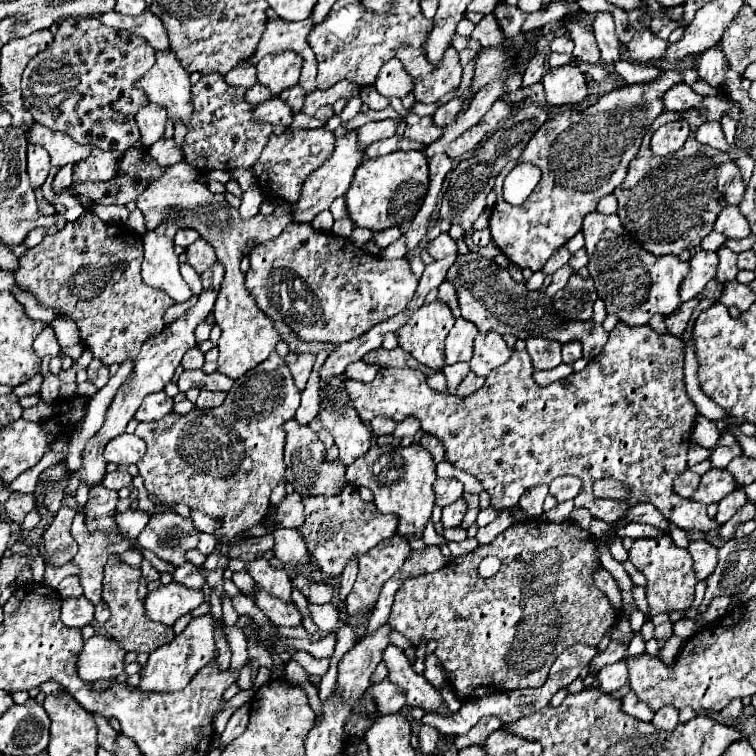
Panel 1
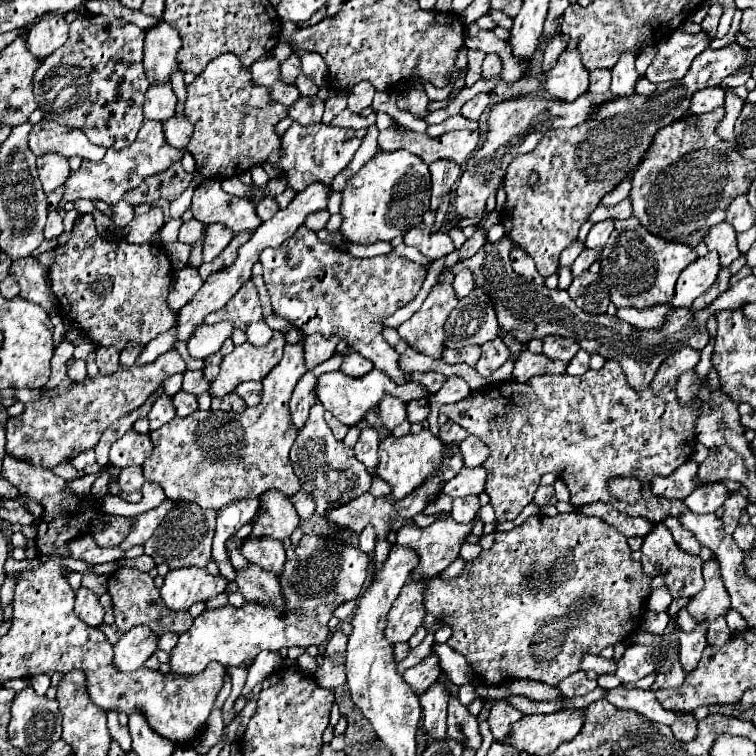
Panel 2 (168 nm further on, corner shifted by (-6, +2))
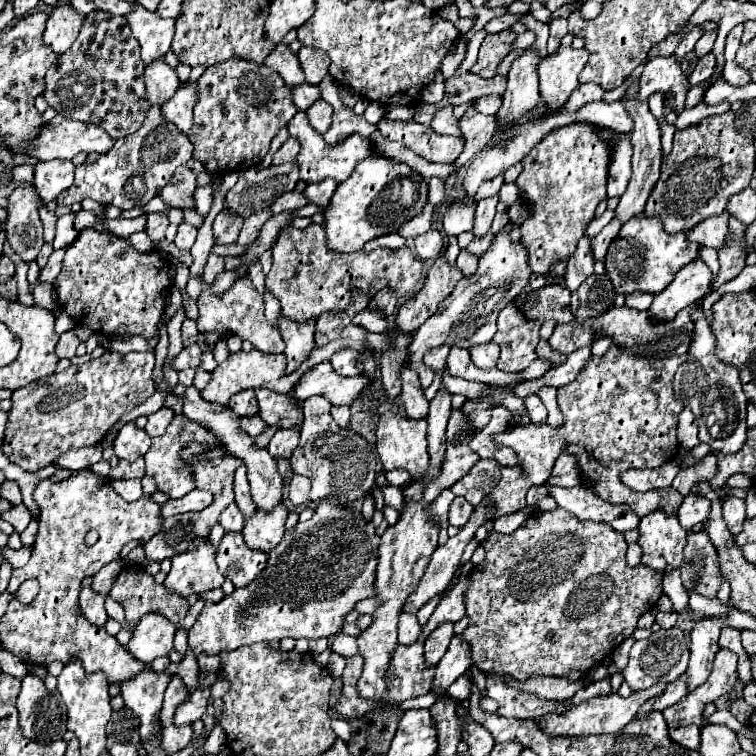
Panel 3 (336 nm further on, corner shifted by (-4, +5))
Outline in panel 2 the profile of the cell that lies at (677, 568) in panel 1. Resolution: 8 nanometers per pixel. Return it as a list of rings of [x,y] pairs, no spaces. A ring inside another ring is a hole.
[[[654,524],[652,532],[644,538],[642,544],[642,568],[648,576],[664,576],[666,580],[666,588],[670,590],[672,598],[692,598],[694,594],[698,594],[702,590],[704,578],[702,578],[702,560],[700,558],[692,558],[692,554],[680,550],[670,534],[670,530],[664,524]]]

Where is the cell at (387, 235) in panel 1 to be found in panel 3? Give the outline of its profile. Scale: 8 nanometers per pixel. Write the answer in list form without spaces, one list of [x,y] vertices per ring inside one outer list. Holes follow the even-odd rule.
[[[430,229],[426,231],[424,235],[418,235],[414,239],[416,243],[416,253],[420,259],[432,259],[432,257],[438,257],[444,249],[444,241],[442,241],[442,235],[440,231],[436,229]]]

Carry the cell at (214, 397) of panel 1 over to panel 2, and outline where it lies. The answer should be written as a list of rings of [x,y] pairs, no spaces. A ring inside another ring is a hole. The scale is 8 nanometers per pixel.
[[[226,394],[224,398],[212,398],[212,410],[242,412],[242,410],[246,410],[246,404],[238,394]]]

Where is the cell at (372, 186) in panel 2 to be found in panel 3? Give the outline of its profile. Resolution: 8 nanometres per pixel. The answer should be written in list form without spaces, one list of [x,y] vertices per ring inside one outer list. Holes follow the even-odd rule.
[[[370,155],[362,163],[358,163],[358,167],[354,167],[352,175],[346,181],[338,185],[330,205],[324,209],[324,231],[328,247],[342,253],[360,251],[366,241],[384,233],[398,231],[400,219],[402,223],[406,223],[412,217],[420,215],[426,201],[428,183],[418,171],[412,171],[412,167],[402,161]]]

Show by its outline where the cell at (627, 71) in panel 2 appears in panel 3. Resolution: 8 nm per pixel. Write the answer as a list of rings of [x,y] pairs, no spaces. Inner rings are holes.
[[[628,77],[626,79],[626,91],[620,97],[622,105],[626,107],[626,111],[630,111],[630,117],[634,119],[634,131],[630,133],[632,139],[632,147],[634,147],[634,155],[632,155],[632,177],[628,183],[626,193],[620,197],[618,207],[614,209],[614,219],[622,219],[622,223],[626,223],[630,217],[638,215],[644,211],[644,203],[654,187],[654,183],[660,177],[660,161],[662,161],[662,147],[660,147],[660,127],[656,117],[650,113],[648,103],[638,103],[638,99],[634,99],[634,95],[638,95],[638,79]],[[626,95],[630,95],[630,99],[626,99]]]

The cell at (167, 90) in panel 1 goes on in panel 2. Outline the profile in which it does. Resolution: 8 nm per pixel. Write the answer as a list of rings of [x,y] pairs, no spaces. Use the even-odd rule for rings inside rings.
[[[158,20],[146,30],[144,40],[144,70],[148,82],[168,82],[170,72],[176,70],[176,54],[182,46],[178,30]]]

